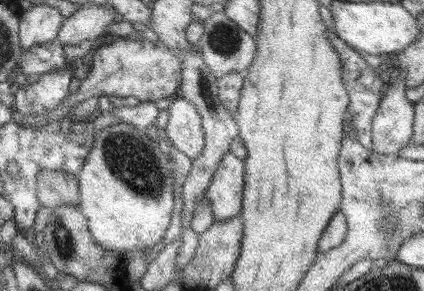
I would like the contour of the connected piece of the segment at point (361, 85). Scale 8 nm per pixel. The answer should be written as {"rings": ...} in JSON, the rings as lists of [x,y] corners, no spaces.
{"rings":[[[326,29],[326,35],[328,40],[332,44],[332,48],[336,50],[338,58],[340,58],[340,78],[344,84],[344,90],[346,90],[349,103],[347,106],[347,115],[349,115],[351,121],[351,127],[354,129],[354,136],[356,141],[370,151],[371,147],[371,127],[372,114],[378,109],[378,103],[382,97],[382,92],[385,89],[384,83],[382,83],[380,77],[378,77],[378,70],[373,69],[362,59],[360,54],[352,47],[346,45],[338,36],[334,35],[328,29]]]}

